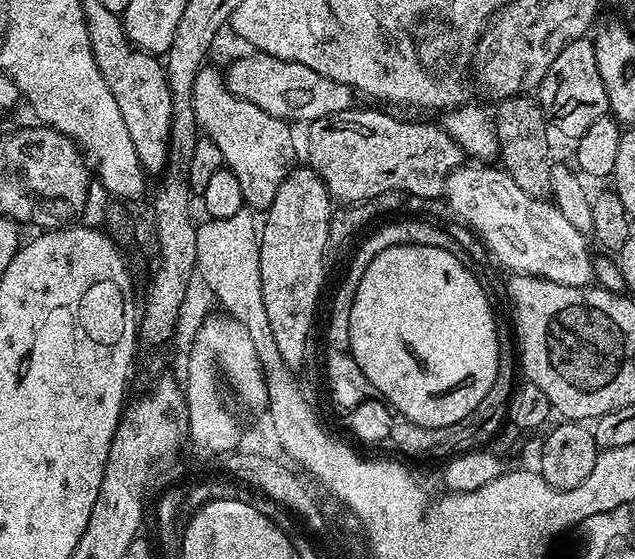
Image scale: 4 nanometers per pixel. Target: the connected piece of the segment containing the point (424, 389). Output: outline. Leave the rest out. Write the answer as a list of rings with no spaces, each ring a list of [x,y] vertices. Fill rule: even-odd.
[[[396,245],[387,247],[380,255],[375,255],[363,271],[363,279],[359,279],[359,291],[355,291],[355,299],[351,303],[351,315],[349,316],[349,340],[357,348],[359,367],[365,369],[366,375],[373,377],[374,384],[389,393],[389,398],[397,401],[398,414],[406,421],[414,421],[423,427],[447,427],[457,425],[466,420],[479,407],[483,395],[491,391],[491,383],[495,383],[497,374],[497,335],[499,326],[493,318],[493,309],[489,306],[489,297],[485,294],[483,286],[477,282],[477,277],[468,269],[465,261],[455,259],[451,251],[443,251],[439,247],[423,247],[422,245]]]

